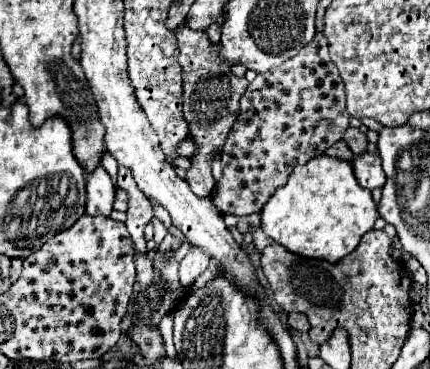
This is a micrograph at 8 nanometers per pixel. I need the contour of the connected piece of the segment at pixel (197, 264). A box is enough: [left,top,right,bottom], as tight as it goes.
[179,247,211,287]

